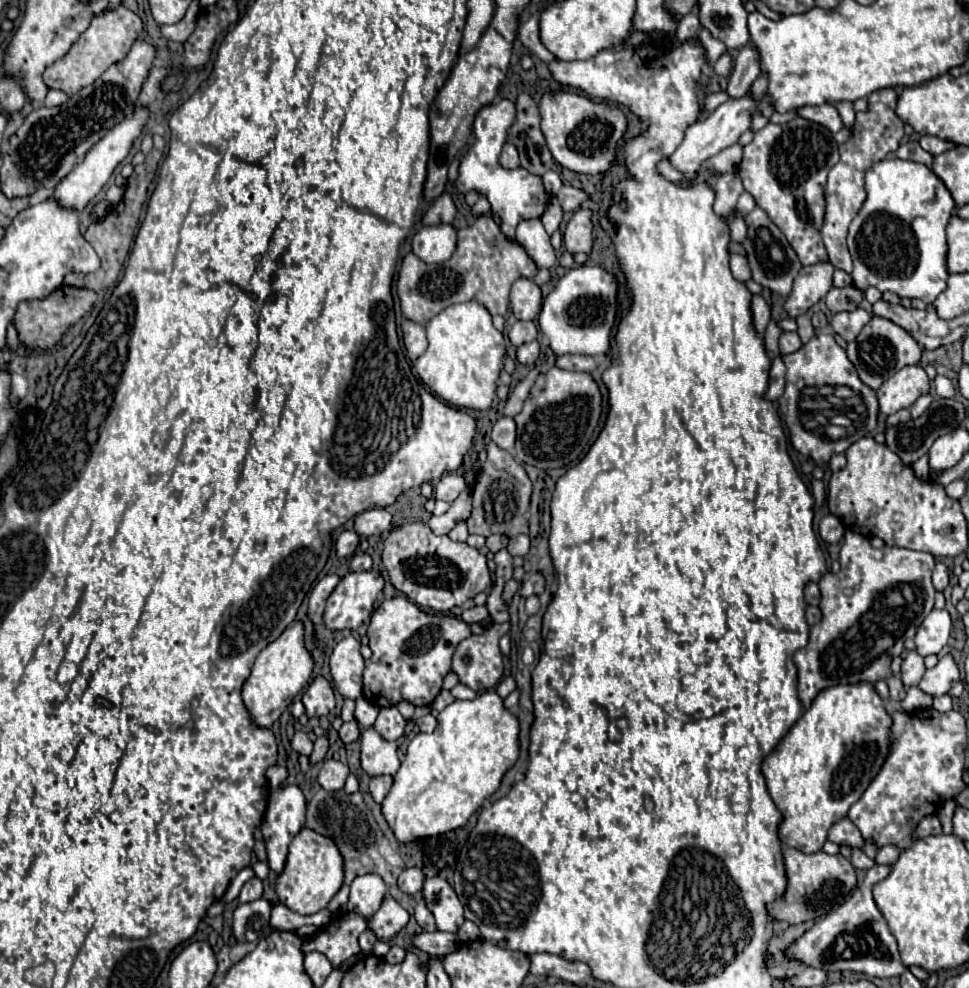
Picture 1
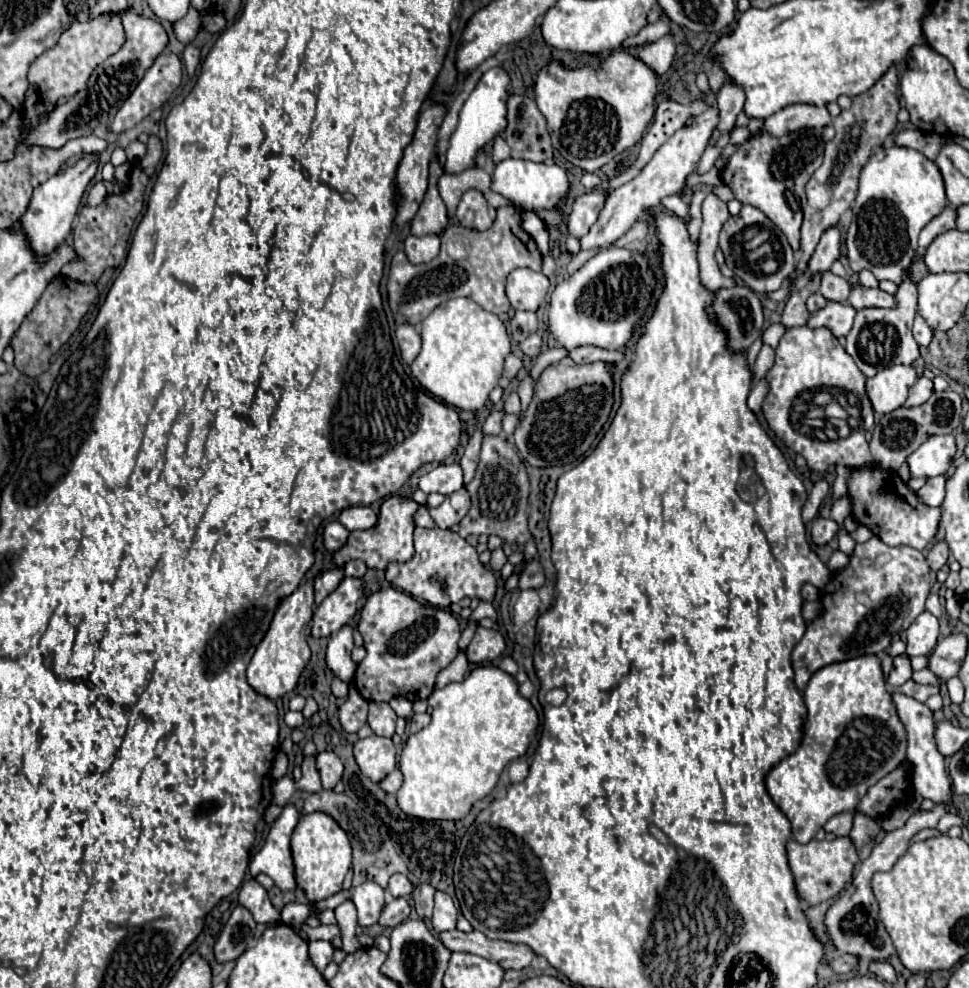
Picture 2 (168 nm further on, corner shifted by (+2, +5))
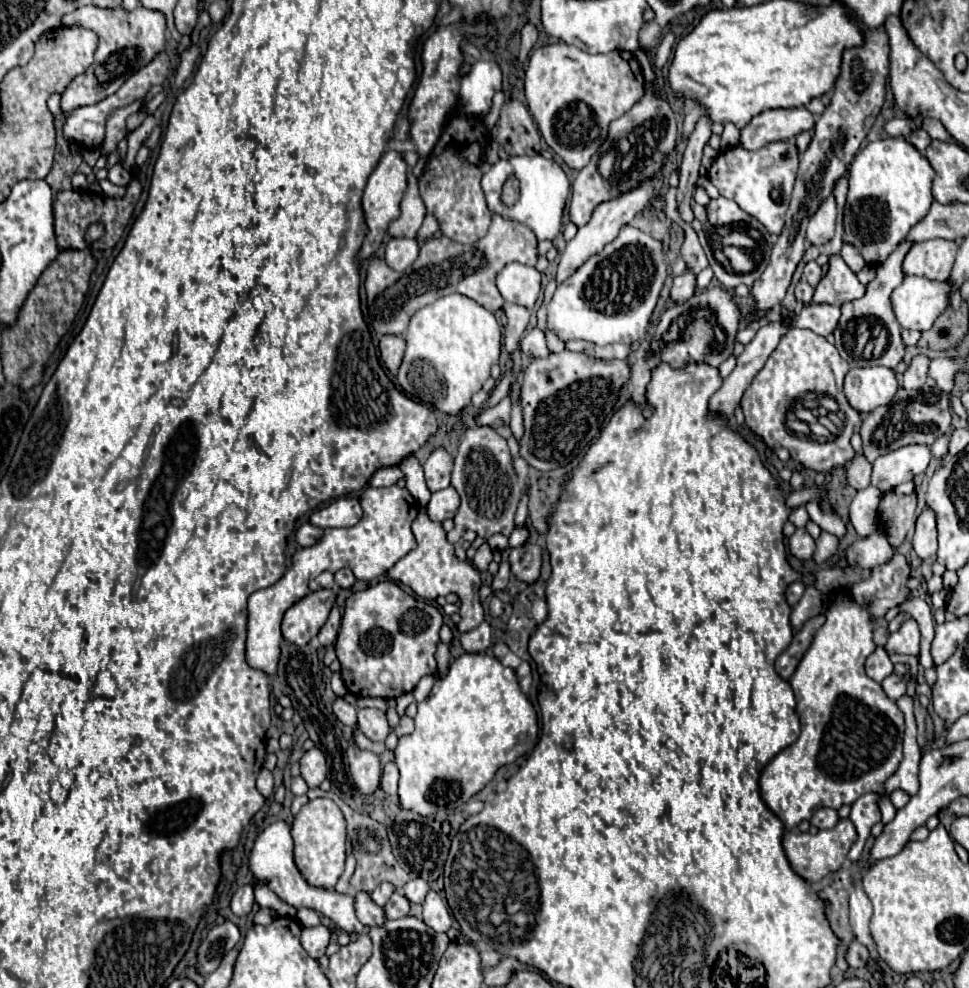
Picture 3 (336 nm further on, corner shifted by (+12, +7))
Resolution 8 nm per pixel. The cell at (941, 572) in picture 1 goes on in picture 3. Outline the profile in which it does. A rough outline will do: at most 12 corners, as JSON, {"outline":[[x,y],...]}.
{"outline":[[924,506],[916,520],[912,546],[920,558],[932,558],[936,514]]}

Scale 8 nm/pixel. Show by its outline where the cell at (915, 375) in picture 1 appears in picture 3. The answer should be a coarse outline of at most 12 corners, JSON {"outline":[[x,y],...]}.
{"outline":[[850,368],[844,394],[868,414],[898,390],[890,368]]}

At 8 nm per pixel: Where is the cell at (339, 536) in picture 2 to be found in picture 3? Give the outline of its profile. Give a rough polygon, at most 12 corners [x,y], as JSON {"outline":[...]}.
{"outline":[[304,522],[296,530],[300,546],[312,546],[320,540],[322,530]]}

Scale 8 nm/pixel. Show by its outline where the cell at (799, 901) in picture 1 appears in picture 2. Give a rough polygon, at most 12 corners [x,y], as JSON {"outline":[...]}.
{"outline":[[850,838],[790,840],[800,900],[838,896],[858,854]]}

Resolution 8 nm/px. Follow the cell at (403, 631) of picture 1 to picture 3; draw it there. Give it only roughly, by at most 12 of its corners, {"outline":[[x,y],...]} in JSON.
{"outline":[[396,582],[346,600],[334,644],[354,696],[436,670],[442,614]]}

